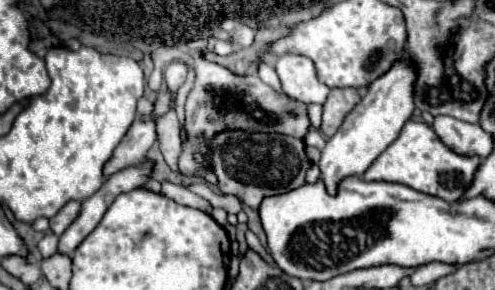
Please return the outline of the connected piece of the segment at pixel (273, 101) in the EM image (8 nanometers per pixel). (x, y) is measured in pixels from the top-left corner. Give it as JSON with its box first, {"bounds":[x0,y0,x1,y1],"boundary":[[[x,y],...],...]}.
{"bounds":[179,58,309,176],"boundary":[[[183,58],[187,66],[193,66],[197,70],[195,86],[187,98],[187,134],[189,140],[183,144],[183,154],[179,158],[179,170],[183,176],[191,176],[197,168],[207,168],[207,164],[197,164],[193,160],[193,152],[205,152],[205,146],[197,140],[197,136],[203,132],[207,136],[235,128],[239,126],[241,130],[249,132],[277,132],[277,134],[287,134],[295,138],[303,138],[307,128],[309,128],[309,118],[307,118],[307,106],[303,102],[295,102],[293,98],[281,96],[273,92],[257,74],[253,76],[235,76],[227,68],[209,62],[205,58]]]}

